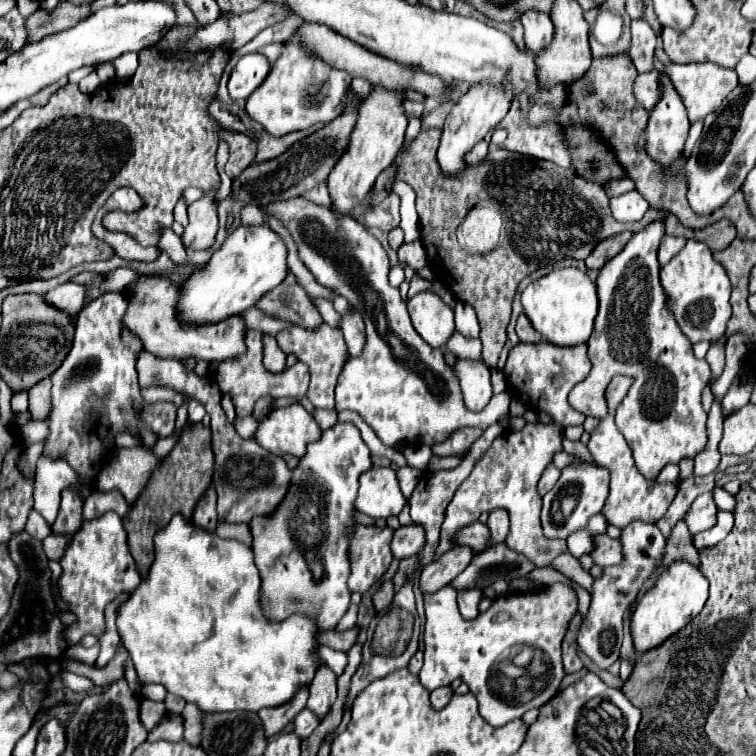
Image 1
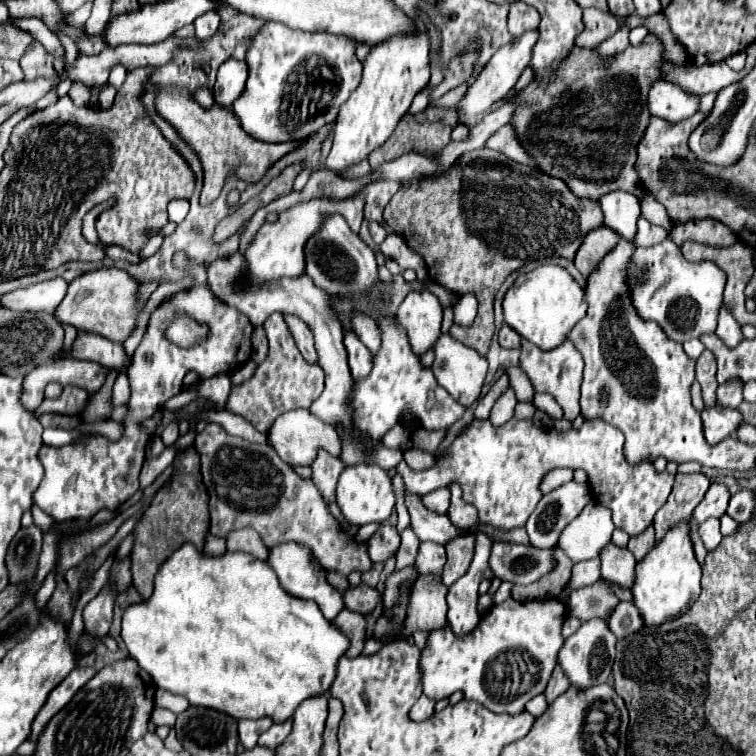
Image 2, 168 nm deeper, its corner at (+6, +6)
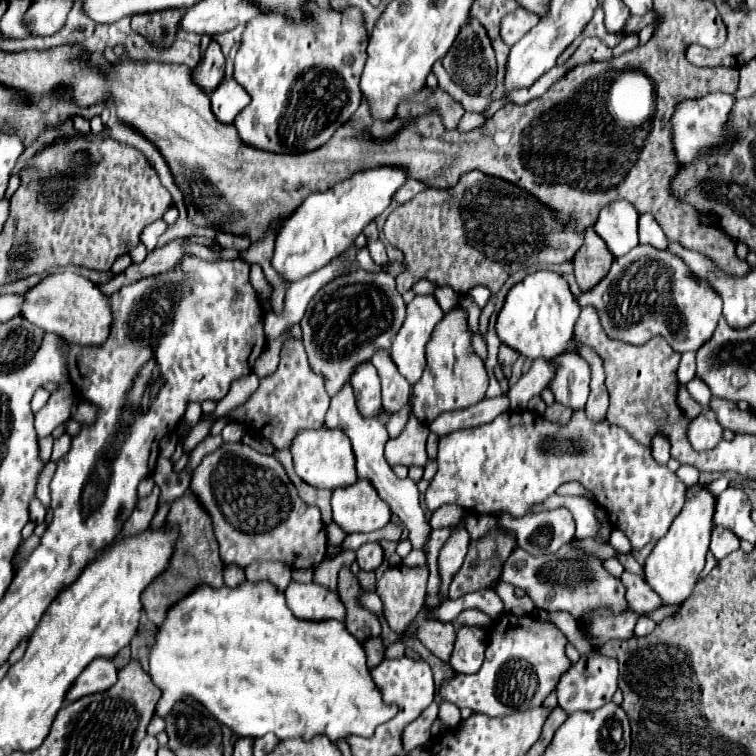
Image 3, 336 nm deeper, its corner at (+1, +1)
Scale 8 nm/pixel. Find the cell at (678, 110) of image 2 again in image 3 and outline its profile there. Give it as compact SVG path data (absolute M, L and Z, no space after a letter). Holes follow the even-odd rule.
M710 93L706 97L686 99L676 105L674 115L672 115L672 141L676 147L678 161L682 165L690 163L698 155L700 149L722 143L724 135L734 135L732 131L726 131L726 117L732 105L734 105L734 97L726 93Z

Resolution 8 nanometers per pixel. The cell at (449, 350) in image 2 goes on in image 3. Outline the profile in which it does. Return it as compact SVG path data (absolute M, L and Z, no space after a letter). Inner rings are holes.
M454 307L450 313L446 313L436 325L436 331L428 343L426 359L428 363L424 375L414 385L414 413L420 423L426 425L440 413L464 409L484 399L488 389L488 373L482 359L472 349L466 313L460 307Z

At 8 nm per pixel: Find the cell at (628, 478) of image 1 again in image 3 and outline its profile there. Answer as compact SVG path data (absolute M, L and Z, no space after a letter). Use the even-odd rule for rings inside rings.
M504 411L492 423L440 437L438 473L430 481L424 501L428 509L438 509L444 503L456 503L466 511L486 515L510 513L512 517L524 517L534 505L544 503L550 495L554 495L554 491L566 481L580 481L588 491L592 491L596 503L606 511L612 525L626 533L632 549L642 549L646 543L662 539L674 517L684 507L686 485L668 467L658 465L648 447L640 447L640 443L636 443L628 431L620 427L588 421L584 411L574 411L570 423L564 427L530 411Z

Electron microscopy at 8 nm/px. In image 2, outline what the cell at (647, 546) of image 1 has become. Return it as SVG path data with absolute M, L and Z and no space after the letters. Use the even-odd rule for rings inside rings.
M593 618L585 624L581 624L581 628L569 636L559 652L559 666L563 670L563 674L569 678L569 684L579 688L579 690L587 690L591 686L597 684L605 684L605 680L611 674L611 666L615 660L615 634L611 634L609 626L605 620Z

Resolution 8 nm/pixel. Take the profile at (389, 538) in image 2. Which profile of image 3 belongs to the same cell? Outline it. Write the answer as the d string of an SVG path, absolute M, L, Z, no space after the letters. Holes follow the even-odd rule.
M366 543L356 551L356 563L364 571L376 571L384 561L384 549L380 543Z

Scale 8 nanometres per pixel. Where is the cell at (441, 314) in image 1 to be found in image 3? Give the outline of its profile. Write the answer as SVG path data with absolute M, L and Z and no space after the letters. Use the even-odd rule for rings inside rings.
M416 295L408 305L406 305L406 319L402 329L398 331L396 339L392 341L390 347L390 355L392 361L396 363L396 367L400 367L400 373L410 381L416 383L422 377L422 371L426 367L426 345L432 337L434 327L440 323L440 319L444 317L444 311L440 311L440 305L436 303L434 295Z

